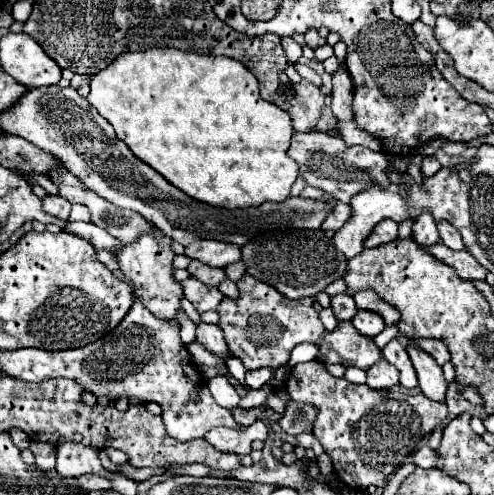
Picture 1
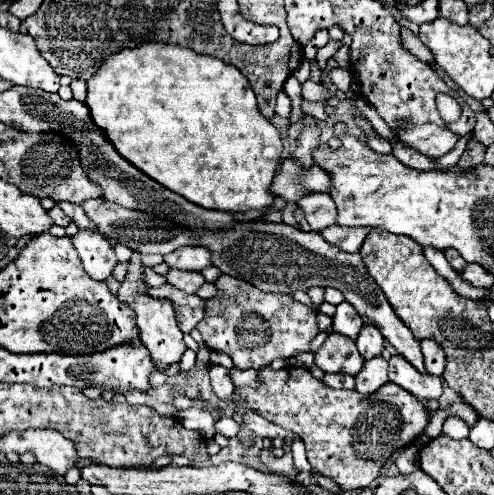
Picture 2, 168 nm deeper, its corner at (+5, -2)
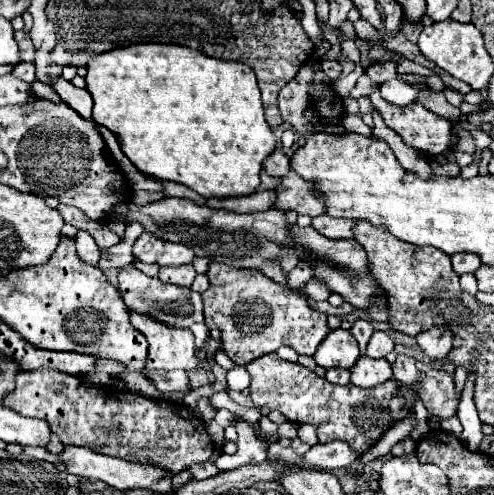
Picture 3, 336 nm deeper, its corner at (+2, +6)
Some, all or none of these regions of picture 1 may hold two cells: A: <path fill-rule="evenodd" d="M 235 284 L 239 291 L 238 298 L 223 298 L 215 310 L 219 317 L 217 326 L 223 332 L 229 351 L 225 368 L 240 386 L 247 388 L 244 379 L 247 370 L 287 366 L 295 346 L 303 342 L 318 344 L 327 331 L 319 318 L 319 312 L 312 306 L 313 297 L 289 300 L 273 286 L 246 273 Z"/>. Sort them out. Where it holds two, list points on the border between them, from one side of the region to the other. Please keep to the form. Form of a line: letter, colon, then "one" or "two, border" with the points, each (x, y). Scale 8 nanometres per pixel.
A: two, border (229, 355), (236, 357), (246, 370)

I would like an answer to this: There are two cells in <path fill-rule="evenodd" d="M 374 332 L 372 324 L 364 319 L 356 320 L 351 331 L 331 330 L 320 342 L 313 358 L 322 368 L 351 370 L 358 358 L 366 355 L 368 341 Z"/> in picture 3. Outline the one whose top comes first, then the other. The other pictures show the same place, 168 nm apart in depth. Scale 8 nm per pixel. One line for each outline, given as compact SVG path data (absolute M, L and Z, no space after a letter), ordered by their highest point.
M364 319L356 320L351 327L351 333L356 338L358 347L360 348L360 357L366 355L368 341L374 332L372 324Z
M337 328L320 342L313 356L316 364L322 368L351 370L360 358L360 348L351 331Z

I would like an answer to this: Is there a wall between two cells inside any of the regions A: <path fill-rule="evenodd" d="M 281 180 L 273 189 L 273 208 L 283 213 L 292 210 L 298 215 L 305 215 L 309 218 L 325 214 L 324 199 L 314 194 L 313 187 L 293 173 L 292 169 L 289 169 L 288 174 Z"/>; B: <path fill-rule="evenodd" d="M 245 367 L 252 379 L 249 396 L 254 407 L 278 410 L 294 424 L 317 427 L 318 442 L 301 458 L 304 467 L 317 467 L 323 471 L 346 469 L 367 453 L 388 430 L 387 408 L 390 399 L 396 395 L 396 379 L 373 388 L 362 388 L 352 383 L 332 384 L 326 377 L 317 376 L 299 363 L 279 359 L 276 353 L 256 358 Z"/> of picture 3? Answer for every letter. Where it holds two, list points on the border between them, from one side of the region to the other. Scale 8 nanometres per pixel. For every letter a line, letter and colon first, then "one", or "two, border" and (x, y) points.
A: one
B: two, border (318, 442), (325, 443), (334, 439), (341, 439), (360, 455)

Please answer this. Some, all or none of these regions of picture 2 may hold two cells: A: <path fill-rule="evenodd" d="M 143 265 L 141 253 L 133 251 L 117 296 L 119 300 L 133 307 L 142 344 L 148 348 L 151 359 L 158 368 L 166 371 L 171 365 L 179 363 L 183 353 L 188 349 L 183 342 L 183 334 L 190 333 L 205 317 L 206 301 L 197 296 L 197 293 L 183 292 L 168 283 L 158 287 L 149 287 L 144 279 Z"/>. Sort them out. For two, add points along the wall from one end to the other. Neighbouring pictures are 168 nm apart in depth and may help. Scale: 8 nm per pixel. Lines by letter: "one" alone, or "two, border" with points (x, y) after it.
A: two, border (149, 287), (147, 289), (149, 294), (167, 298), (174, 306), (178, 327), (184, 333)

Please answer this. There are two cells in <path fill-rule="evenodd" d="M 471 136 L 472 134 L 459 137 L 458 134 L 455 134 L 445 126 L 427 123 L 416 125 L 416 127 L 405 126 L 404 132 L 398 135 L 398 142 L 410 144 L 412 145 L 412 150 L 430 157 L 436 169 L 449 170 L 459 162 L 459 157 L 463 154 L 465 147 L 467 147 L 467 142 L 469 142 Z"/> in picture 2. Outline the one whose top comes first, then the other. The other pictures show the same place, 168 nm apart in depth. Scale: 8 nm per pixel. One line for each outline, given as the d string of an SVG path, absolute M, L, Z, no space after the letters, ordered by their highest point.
M432 123L416 125L416 127L405 126L404 132L398 135L399 143L412 145L412 150L421 152L421 154L430 157L430 159L441 157L449 153L449 151L453 151L457 141L459 141L458 134L455 134L445 126L437 126L437 124Z
M472 134L459 137L459 141L457 141L456 147L453 148L453 151L449 151L449 153L444 154L441 157L433 158L432 161L436 166L436 169L449 170L451 167L456 166L457 162L459 162L459 157L463 154L471 136Z

